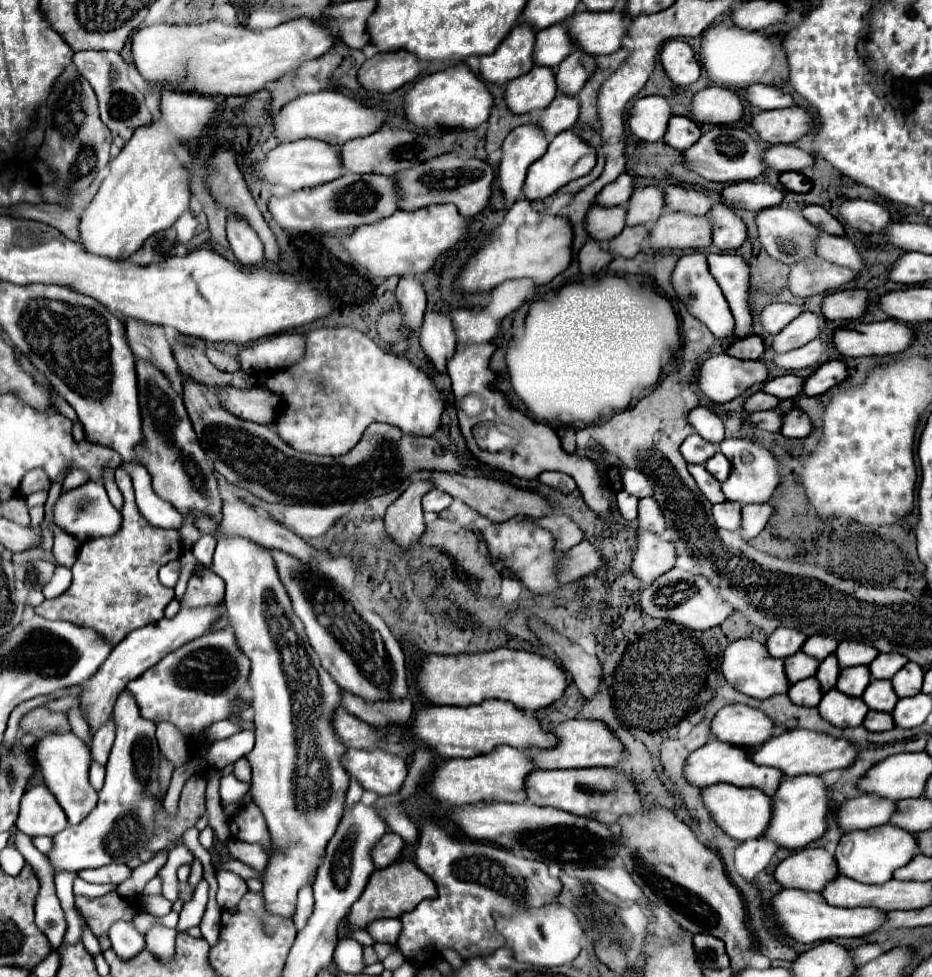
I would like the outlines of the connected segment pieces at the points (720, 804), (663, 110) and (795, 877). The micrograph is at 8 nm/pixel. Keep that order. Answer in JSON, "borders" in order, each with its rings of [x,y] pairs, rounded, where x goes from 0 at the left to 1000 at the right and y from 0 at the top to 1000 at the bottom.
{"borders":[[[[765,802],[752,809],[754,825],[759,827],[763,839],[784,858],[799,862],[806,858],[814,858],[825,843],[825,815],[814,811],[812,807],[791,807],[786,802]]],[[[694,98],[686,100],[677,108],[677,117],[673,119],[673,129],[677,131],[677,137],[681,137],[683,141],[692,145],[705,145],[711,141],[718,121],[720,121],[720,111],[716,102],[711,98]]],[[[862,868],[834,886],[832,901],[840,909],[881,913],[898,895],[898,882],[885,868]]]]}

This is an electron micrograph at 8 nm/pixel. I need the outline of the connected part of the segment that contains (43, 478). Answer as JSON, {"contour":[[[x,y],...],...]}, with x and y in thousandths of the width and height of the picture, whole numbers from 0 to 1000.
{"contour":[[[38,479],[38,481],[31,481],[23,493],[23,506],[25,508],[31,508],[40,502],[48,502],[55,497],[55,491],[50,489],[50,485],[44,481],[44,479]]]}

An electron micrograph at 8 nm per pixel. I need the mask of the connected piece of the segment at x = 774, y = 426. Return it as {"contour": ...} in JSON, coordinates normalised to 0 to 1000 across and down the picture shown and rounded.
{"contour":[[[829,420],[808,422],[808,424],[804,424],[804,430],[808,436],[823,440],[823,442],[836,442],[836,438],[838,438],[838,424],[829,422]]]}

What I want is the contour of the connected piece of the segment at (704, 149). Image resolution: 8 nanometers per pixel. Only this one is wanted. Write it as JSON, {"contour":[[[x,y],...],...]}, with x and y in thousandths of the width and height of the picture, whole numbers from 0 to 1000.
{"contour":[[[765,129],[761,135],[756,135],[741,151],[733,156],[735,170],[756,184],[763,186],[795,186],[795,184],[808,184],[819,174],[821,168],[817,166],[817,149],[795,131],[784,129]]]}

